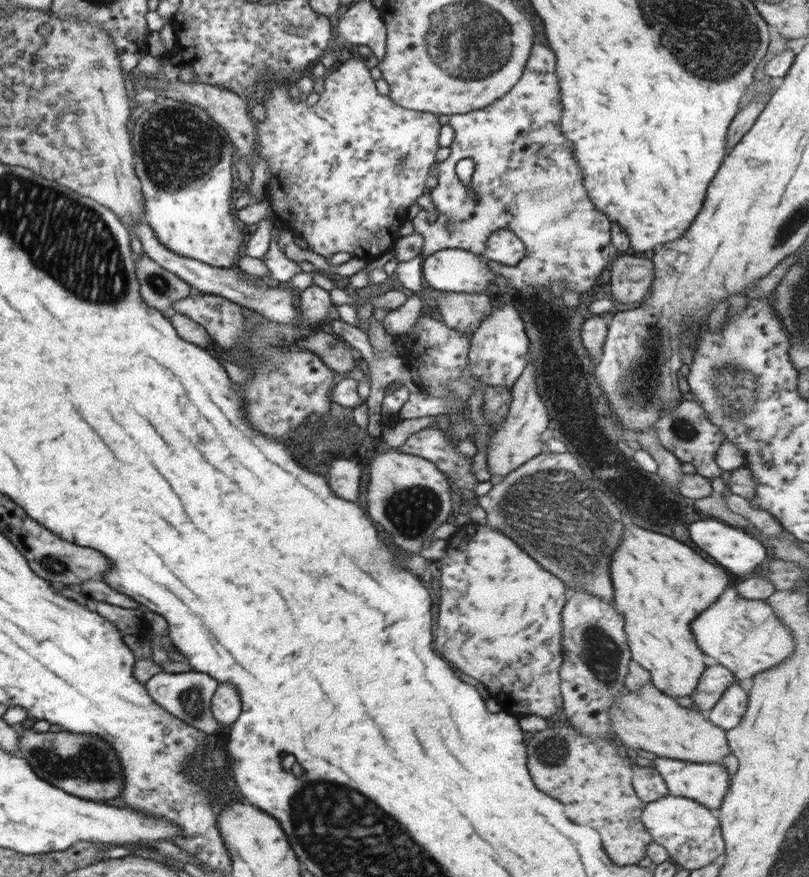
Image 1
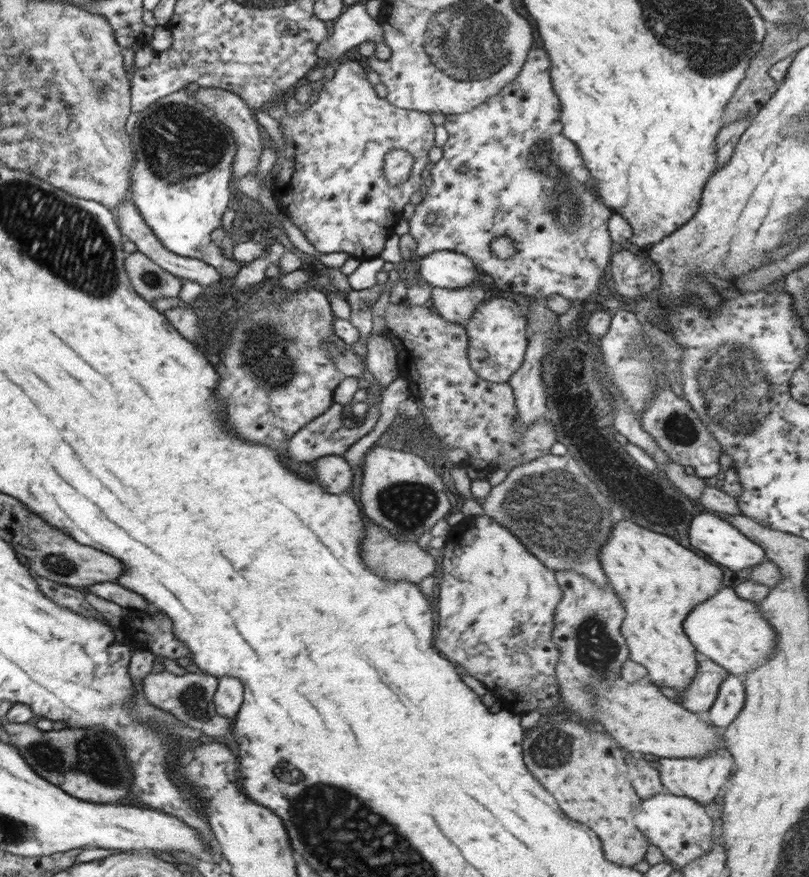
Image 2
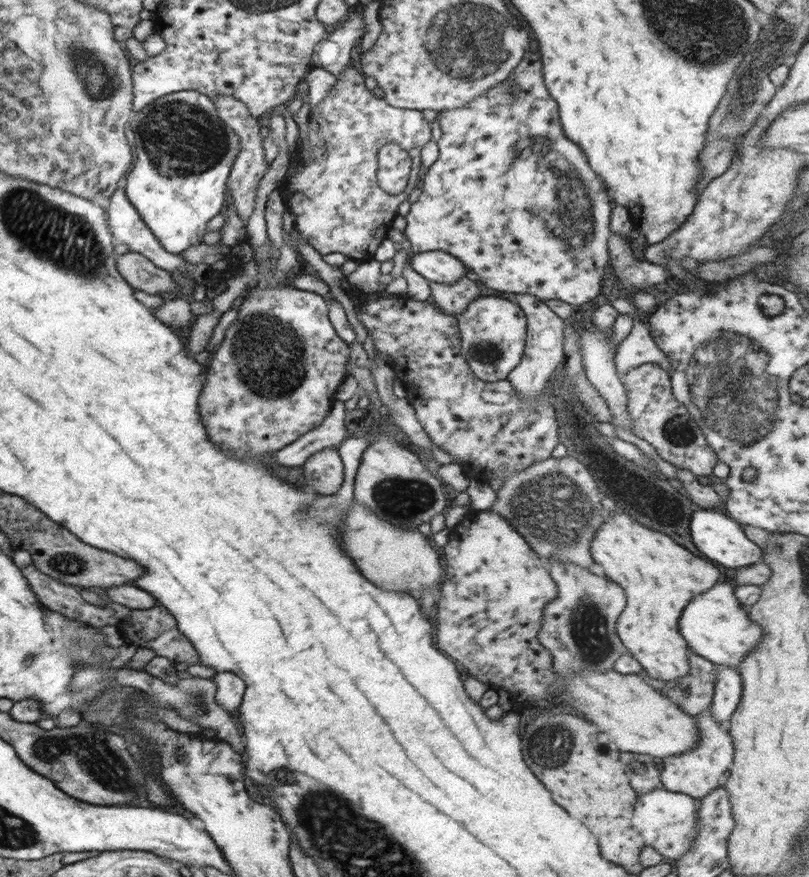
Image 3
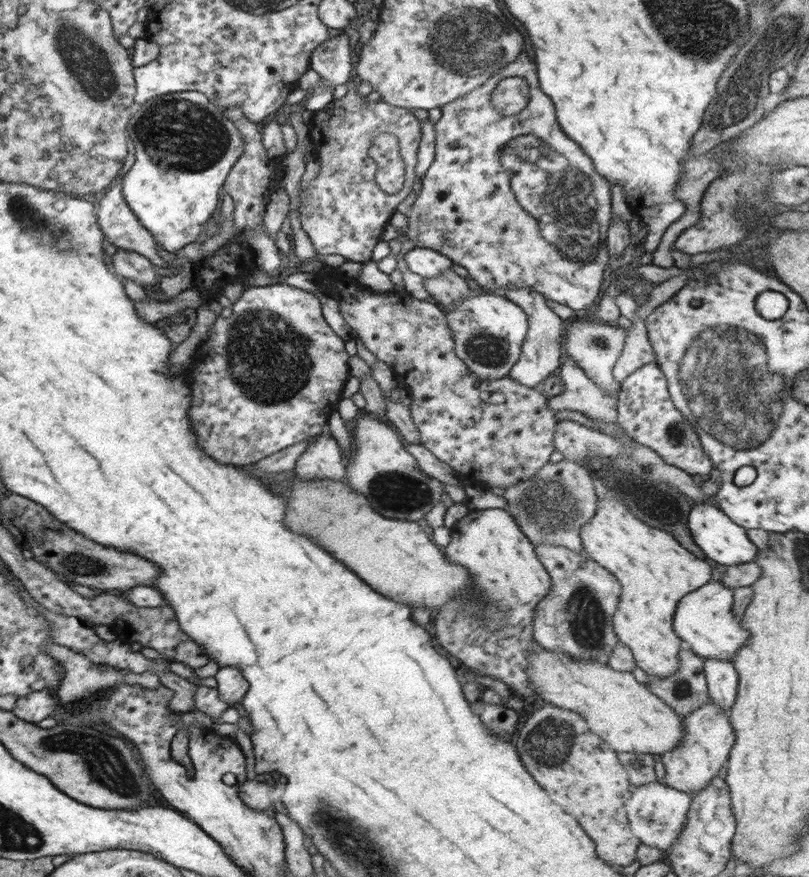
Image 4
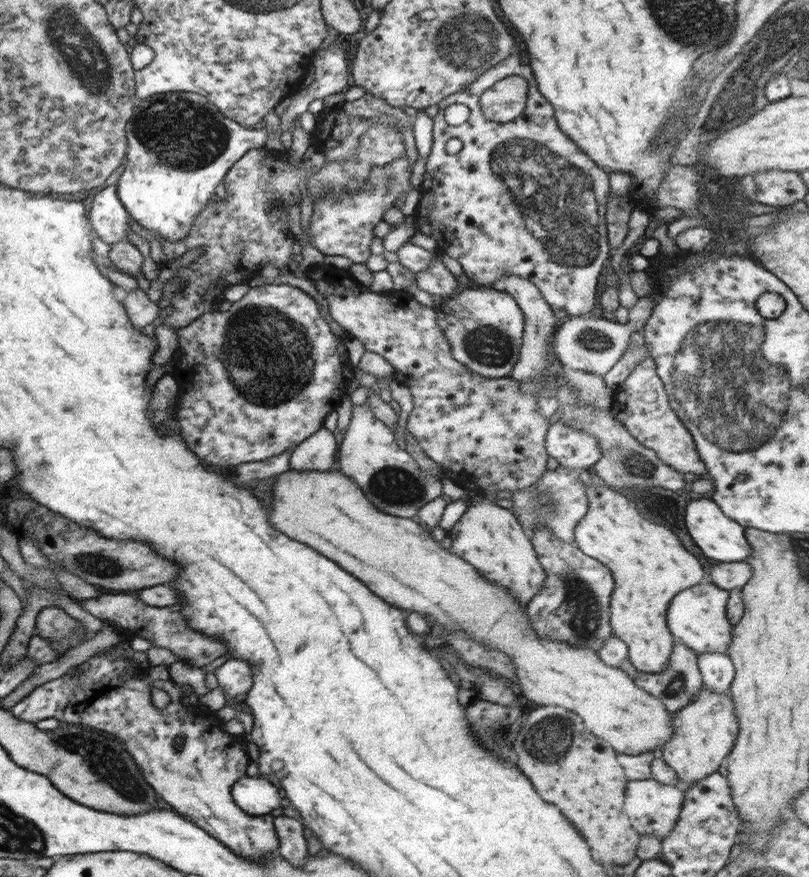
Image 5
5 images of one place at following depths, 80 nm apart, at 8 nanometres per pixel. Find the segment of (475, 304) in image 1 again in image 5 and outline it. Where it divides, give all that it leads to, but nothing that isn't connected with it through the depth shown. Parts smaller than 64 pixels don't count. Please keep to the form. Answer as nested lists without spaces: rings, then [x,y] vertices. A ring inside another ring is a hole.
[[[434,259],[425,271],[415,273],[415,280],[422,290],[437,294],[444,300],[455,297],[458,292],[456,276],[440,259]]]

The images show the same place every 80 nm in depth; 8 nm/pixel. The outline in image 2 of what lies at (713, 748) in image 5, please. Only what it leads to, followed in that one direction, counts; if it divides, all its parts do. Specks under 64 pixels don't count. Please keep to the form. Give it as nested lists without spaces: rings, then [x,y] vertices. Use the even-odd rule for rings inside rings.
[[[724,742],[724,747],[705,757],[659,759],[655,765],[658,768],[659,777],[666,792],[687,796],[701,805],[707,805],[720,794],[723,794],[725,784],[729,780],[735,762]]]

